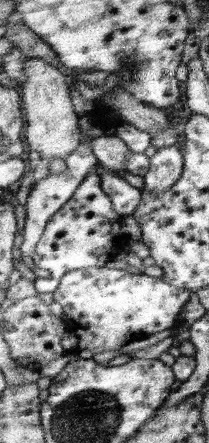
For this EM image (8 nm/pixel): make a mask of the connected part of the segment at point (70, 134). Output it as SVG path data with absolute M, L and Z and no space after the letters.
M30 58L24 62L22 94L24 97L24 114L27 119L27 142L32 151L40 154L40 161L34 168L34 181L50 175L49 164L55 158L65 159L79 149L84 134L79 130L79 117L72 107L68 86L70 78L58 71L56 67L38 59Z

